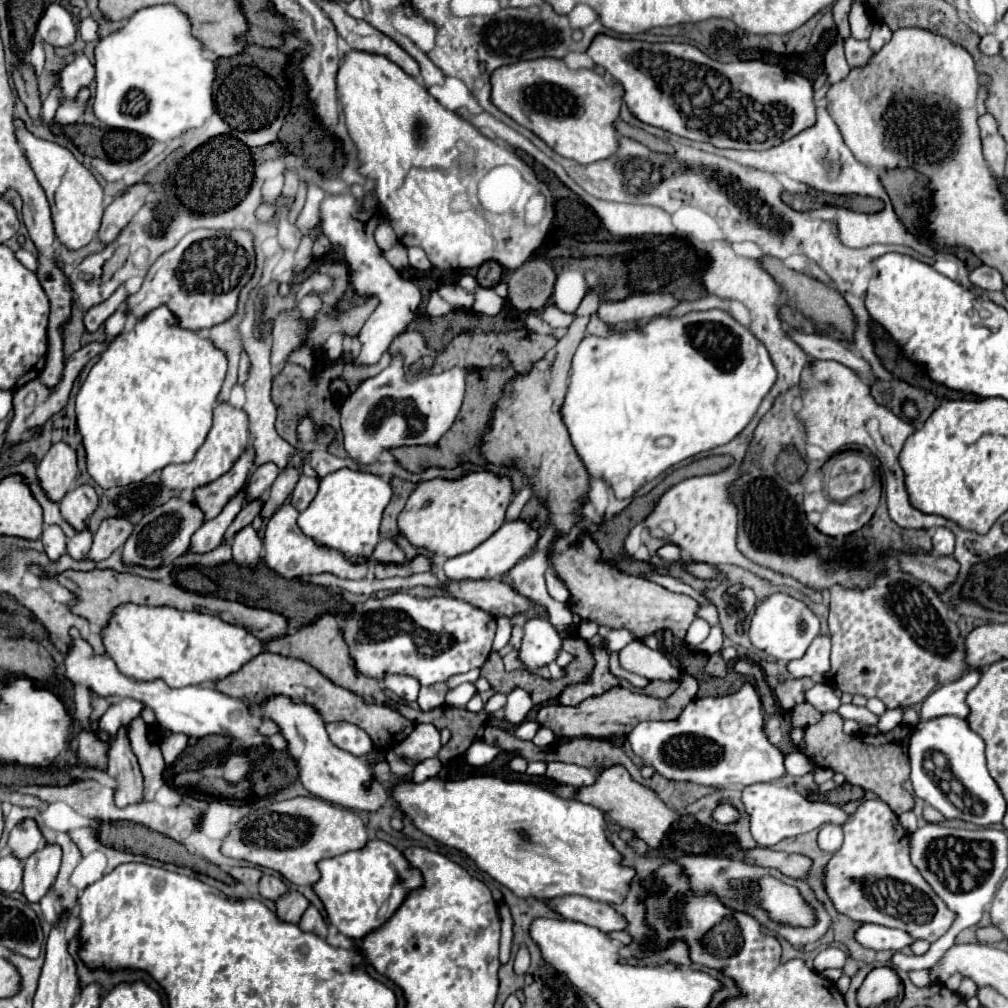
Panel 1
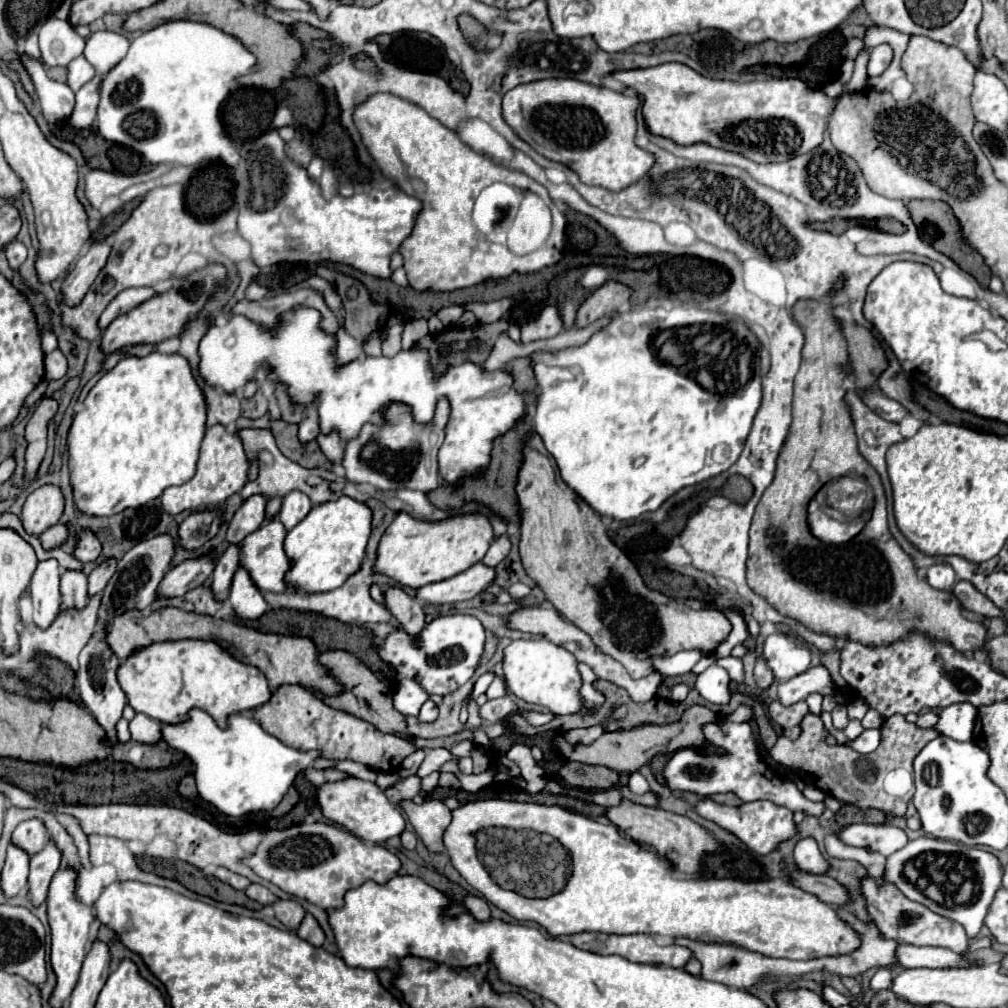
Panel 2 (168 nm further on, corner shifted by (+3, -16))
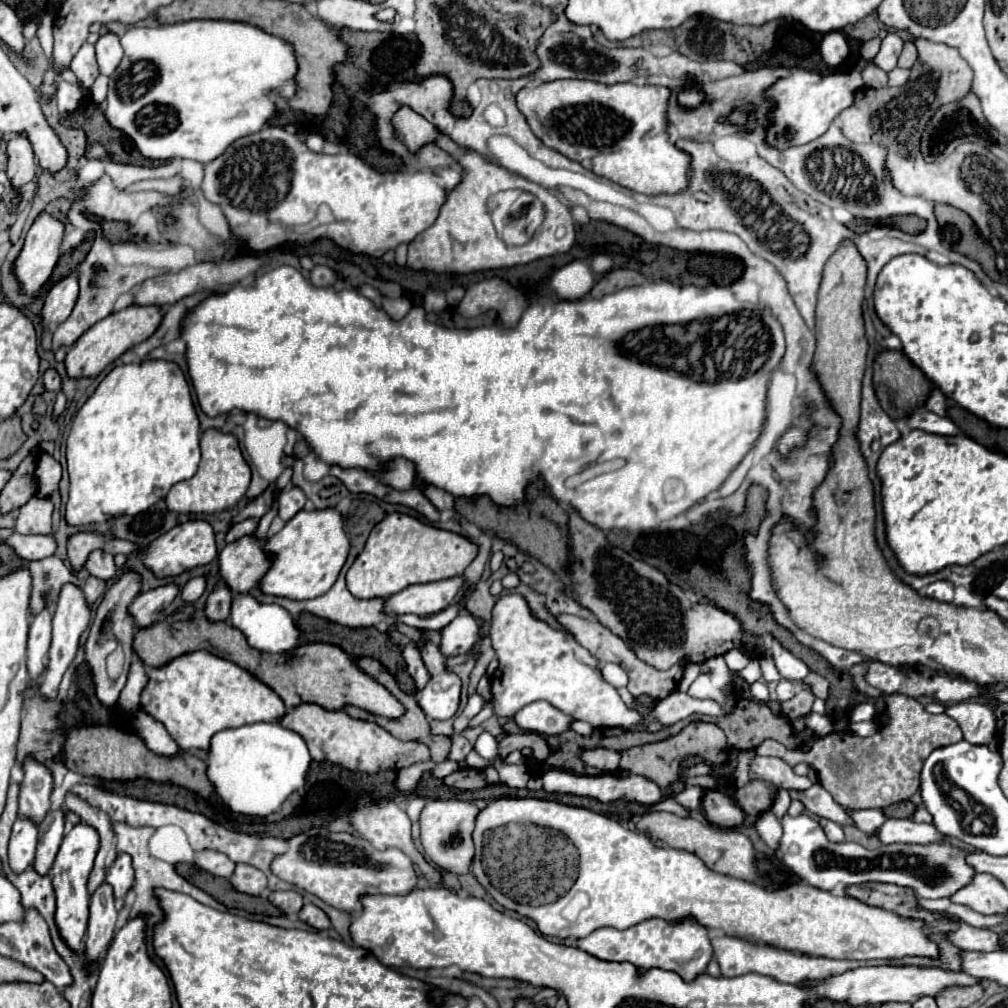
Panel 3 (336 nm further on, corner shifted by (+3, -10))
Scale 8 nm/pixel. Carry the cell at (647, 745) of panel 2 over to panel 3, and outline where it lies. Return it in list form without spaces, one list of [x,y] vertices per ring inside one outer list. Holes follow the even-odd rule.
[[[691,722],[687,724],[679,734],[665,738],[661,742],[649,742],[645,746],[633,746],[629,750],[619,752],[619,768],[627,770],[631,774],[641,774],[655,784],[659,784],[663,790],[675,782],[681,774],[681,760],[687,756],[699,756],[701,760],[709,762],[711,766],[719,766],[727,758],[727,742],[725,742],[725,732],[713,724],[713,722]]]

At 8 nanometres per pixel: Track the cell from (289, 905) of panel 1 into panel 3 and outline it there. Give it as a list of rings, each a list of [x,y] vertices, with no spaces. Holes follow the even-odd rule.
[[[271,892],[269,902],[281,908],[285,914],[297,914],[303,908],[303,898],[299,892]]]

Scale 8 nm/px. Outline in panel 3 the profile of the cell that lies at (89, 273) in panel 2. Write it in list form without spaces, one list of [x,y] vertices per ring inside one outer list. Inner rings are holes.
[[[69,274],[67,278],[63,278],[61,282],[57,282],[47,298],[45,298],[45,306],[43,306],[43,326],[55,326],[59,322],[63,322],[65,318],[69,318],[75,302],[77,302],[77,294],[79,294],[79,278],[77,274]]]

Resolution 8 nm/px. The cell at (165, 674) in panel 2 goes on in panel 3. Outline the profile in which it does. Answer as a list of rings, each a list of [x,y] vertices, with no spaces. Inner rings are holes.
[[[197,650],[197,654],[185,654],[185,658],[177,658],[177,662],[169,662],[169,666],[161,666],[161,670],[147,670],[149,682],[141,692],[141,710],[159,720],[167,732],[175,738],[181,750],[199,748],[207,750],[209,740],[215,732],[225,728],[237,728],[253,722],[279,722],[285,714],[285,704],[269,686],[257,682],[253,674],[245,674],[241,666],[233,666],[233,662],[225,662],[225,658],[217,658],[215,654],[205,654],[205,650]]]

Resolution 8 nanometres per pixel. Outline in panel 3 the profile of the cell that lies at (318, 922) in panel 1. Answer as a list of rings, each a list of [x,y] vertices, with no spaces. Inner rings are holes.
[[[305,904],[305,906],[301,908],[301,912],[299,912],[299,920],[307,922],[307,924],[313,926],[315,930],[327,930],[327,928],[331,926],[327,914],[325,914],[321,908],[317,908],[315,904]]]

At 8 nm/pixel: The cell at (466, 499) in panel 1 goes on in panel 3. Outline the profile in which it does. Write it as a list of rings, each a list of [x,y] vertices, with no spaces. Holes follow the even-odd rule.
[[[389,514],[369,534],[365,550],[357,556],[347,572],[349,592],[369,600],[375,596],[387,598],[411,584],[435,582],[463,574],[477,556],[477,544],[469,538],[419,522],[409,514]]]

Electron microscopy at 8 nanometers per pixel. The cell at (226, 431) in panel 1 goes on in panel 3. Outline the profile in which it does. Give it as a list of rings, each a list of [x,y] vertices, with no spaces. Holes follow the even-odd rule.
[[[209,428],[201,434],[201,464],[193,478],[177,482],[165,496],[169,510],[187,514],[187,512],[205,512],[213,514],[225,508],[235,506],[249,488],[251,468],[247,466],[239,442],[233,434],[225,434],[217,428]]]

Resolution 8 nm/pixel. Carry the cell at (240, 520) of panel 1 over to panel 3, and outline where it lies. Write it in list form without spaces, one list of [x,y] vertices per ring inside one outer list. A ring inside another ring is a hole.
[[[217,582],[217,586],[213,588],[213,592],[207,598],[207,606],[205,606],[207,618],[211,622],[227,620],[229,608],[231,608],[231,594],[229,594],[229,590],[225,590],[225,582]]]

